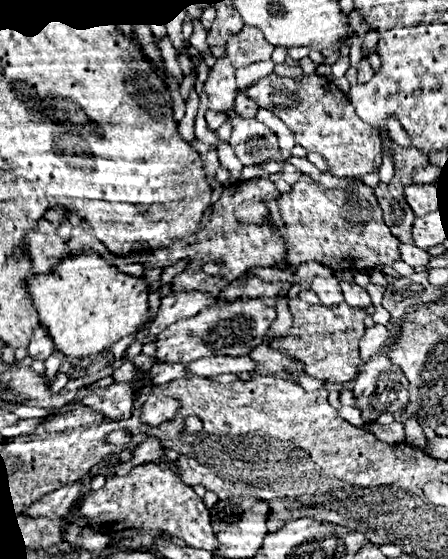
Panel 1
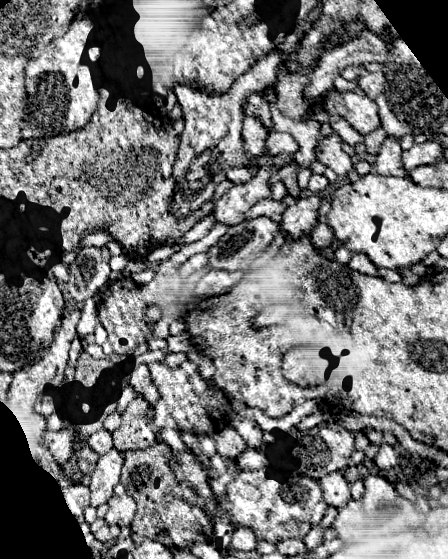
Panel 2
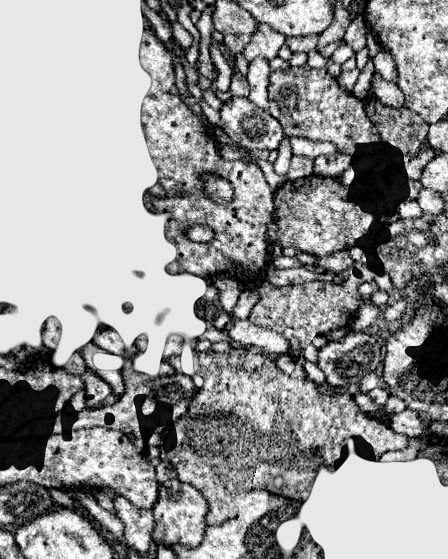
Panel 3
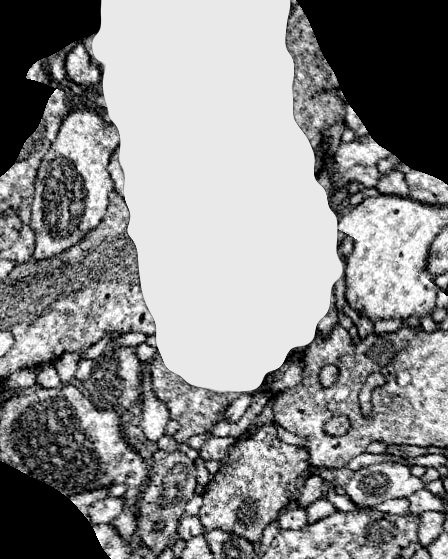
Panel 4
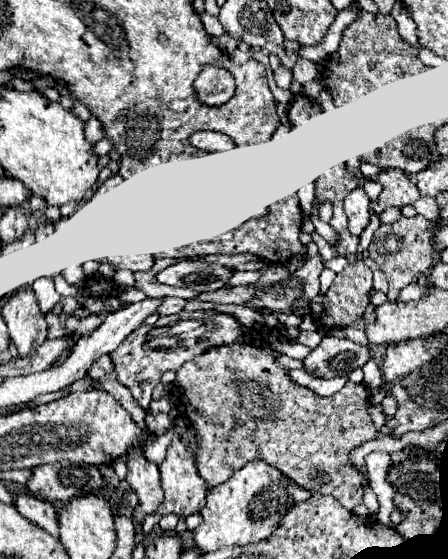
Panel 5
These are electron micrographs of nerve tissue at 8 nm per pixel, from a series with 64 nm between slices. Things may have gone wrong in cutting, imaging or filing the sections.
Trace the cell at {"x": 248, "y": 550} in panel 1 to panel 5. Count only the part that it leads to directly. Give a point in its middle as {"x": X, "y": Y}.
{"x": 183, "y": 492}

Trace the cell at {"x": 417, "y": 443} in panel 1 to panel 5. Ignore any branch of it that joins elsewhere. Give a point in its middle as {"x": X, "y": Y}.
{"x": 390, "y": 406}

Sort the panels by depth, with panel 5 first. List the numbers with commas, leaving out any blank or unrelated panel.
5, 2, 3, 4, 1

